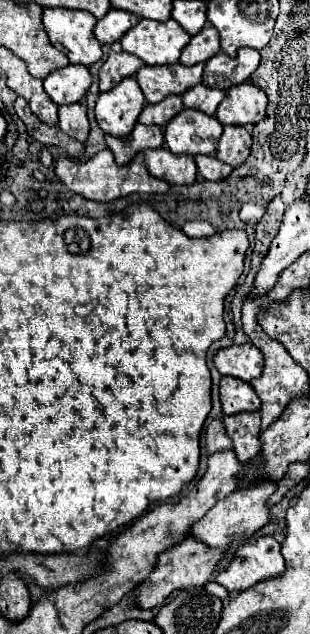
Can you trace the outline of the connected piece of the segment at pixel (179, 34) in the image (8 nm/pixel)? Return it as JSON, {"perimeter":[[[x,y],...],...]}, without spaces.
{"perimeter":[[[140,19],[120,43],[124,51],[140,57],[146,65],[174,65],[188,41],[190,35],[174,19],[164,23]]]}

